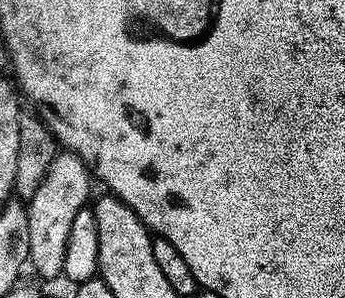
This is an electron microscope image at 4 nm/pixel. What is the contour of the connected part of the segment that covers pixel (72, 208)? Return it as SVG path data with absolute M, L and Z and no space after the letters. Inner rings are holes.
M60 150L45 173L45 181L37 185L37 193L26 204L29 217L30 266L43 279L59 279L65 265L65 245L69 241L69 228L73 217L88 206L91 195L92 172L71 151ZM91 195L91 196L90 196ZM87 198L89 198L87 200Z

